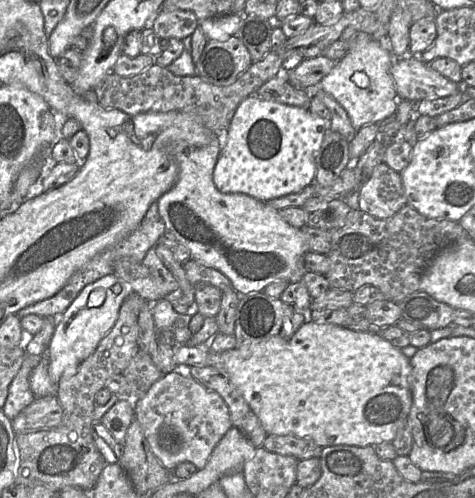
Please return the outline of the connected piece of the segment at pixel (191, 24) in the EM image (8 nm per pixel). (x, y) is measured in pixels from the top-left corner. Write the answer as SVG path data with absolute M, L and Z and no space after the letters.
M161 9L147 27L151 27L161 39L183 40L192 37L198 26L199 20L191 11Z

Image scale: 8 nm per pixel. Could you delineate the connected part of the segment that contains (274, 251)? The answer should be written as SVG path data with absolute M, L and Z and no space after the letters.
M217 137L202 147L188 144L170 147L170 156L179 167L178 180L157 200L166 230L189 249L193 260L228 277L240 296L262 292L277 281L302 281L306 272L303 257L310 250L305 234L288 224L267 202L242 193L220 192L213 182L219 154Z

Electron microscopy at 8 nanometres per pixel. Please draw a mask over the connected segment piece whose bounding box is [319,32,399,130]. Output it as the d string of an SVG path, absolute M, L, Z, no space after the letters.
M356 34L357 44L320 81L319 88L330 94L347 112L358 130L367 124L379 123L397 110L399 97L390 73L392 53L369 34Z

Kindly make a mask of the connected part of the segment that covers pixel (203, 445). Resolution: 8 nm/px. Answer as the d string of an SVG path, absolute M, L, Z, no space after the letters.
M183 369L164 374L139 400L134 400L135 417L142 428L152 453L165 469L172 472L182 462L193 463L203 469L213 450L233 426L227 404L215 391L205 388Z

